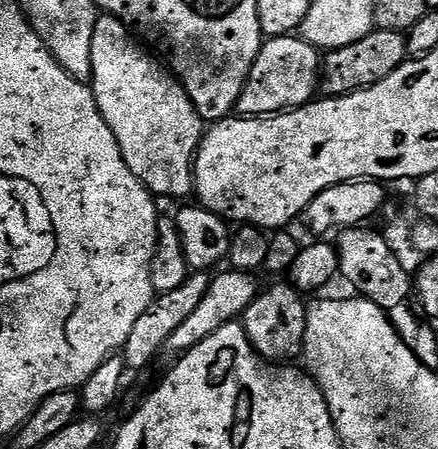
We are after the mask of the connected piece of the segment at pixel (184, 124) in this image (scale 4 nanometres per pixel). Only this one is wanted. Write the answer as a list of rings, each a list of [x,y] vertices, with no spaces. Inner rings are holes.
[[[97,16],[94,23],[94,43],[90,43],[90,59],[92,94],[96,97],[102,119],[106,119],[110,131],[114,131],[114,139],[118,139],[118,147],[122,151],[122,159],[126,159],[126,167],[130,167],[132,174],[157,198],[191,198],[194,193],[192,162],[204,137],[206,122],[198,115],[194,103],[190,103],[183,85],[129,33],[128,28],[117,17]]]

